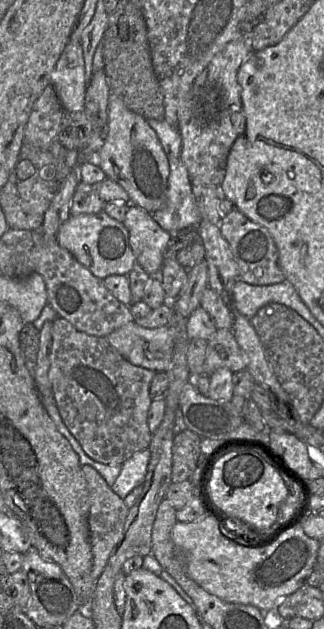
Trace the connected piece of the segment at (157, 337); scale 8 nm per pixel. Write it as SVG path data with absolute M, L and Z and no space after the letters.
M133 321L105 337L122 357L135 366L156 372L166 372L170 366L175 344L172 326L143 328Z

